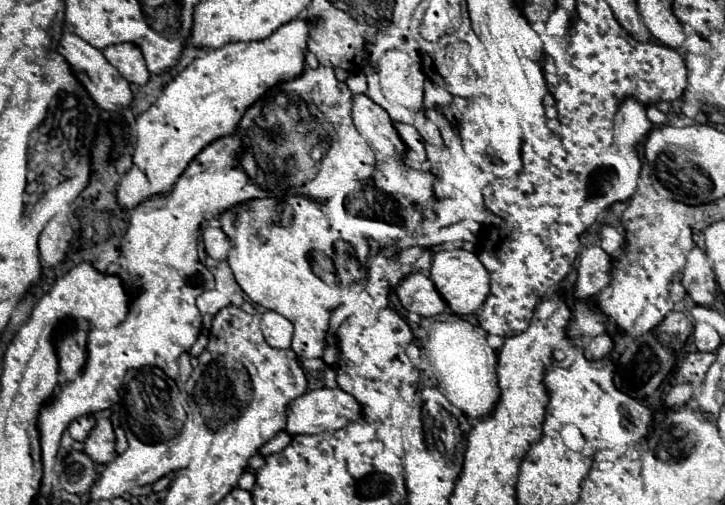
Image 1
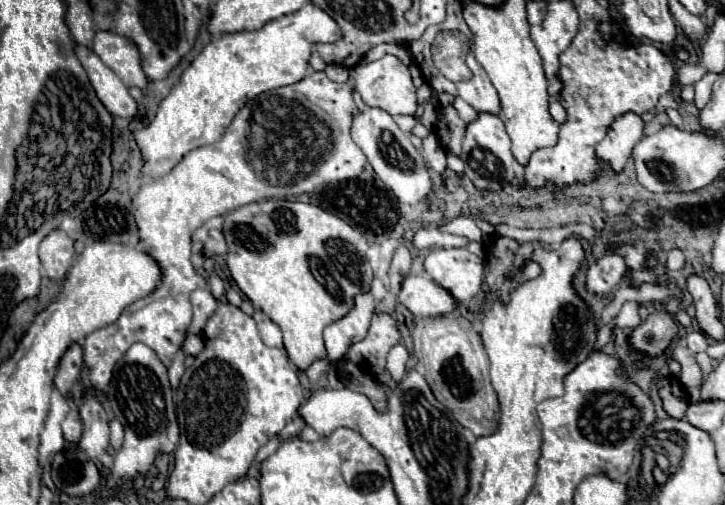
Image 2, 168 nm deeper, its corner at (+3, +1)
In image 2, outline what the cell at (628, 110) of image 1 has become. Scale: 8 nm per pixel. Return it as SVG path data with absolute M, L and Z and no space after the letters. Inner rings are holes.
M634 113L620 115L612 125L604 141L596 145L596 157L604 161L614 173L622 173L634 145L642 139L642 119Z

